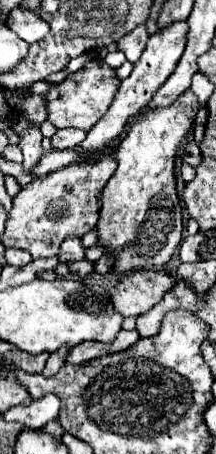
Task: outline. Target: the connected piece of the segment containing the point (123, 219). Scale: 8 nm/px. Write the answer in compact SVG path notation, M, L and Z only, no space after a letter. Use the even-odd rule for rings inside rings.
M186 90L172 106L146 112L130 128L114 152L116 172L100 194L100 218L96 224L98 246L114 254L114 274L134 268L156 268L166 264L182 240L182 208L174 182L174 158L192 130L200 104L192 90Z

